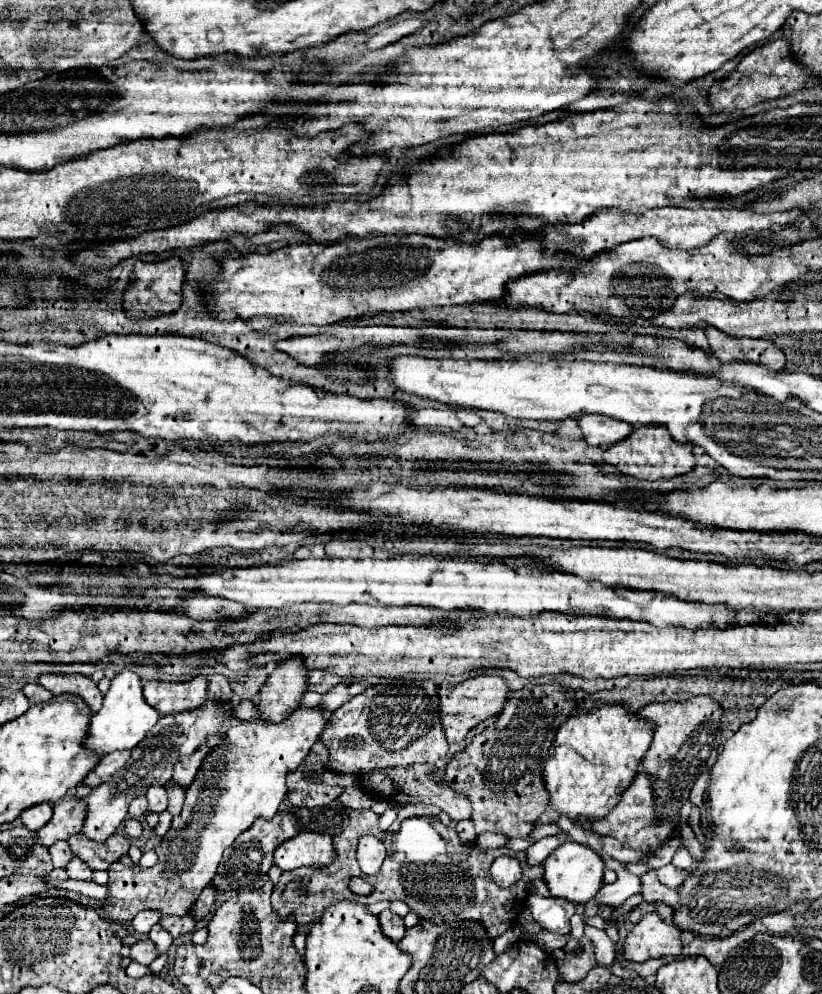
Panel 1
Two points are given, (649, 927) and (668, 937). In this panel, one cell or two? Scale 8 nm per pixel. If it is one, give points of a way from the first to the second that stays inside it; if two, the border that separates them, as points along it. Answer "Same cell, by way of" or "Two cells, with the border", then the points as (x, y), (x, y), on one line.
Same cell, by way of (650, 935)

